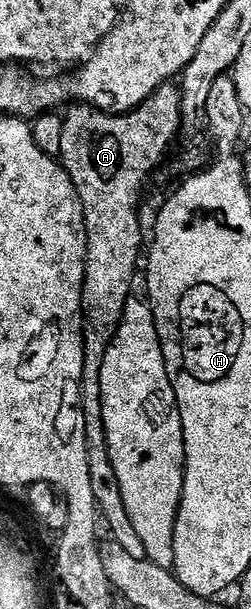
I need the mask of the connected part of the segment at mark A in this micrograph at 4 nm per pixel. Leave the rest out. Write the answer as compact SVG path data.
M168 82L132 112L112 114L100 112L89 104L76 103L68 107L63 116L58 159L77 190L87 227L83 375L87 377L88 386L99 375L99 367L113 342L121 314L133 296L131 283L145 248L143 224L139 221L139 195L143 192L143 183L152 179L152 173L168 155L171 139L181 130L180 108L179 89Z

